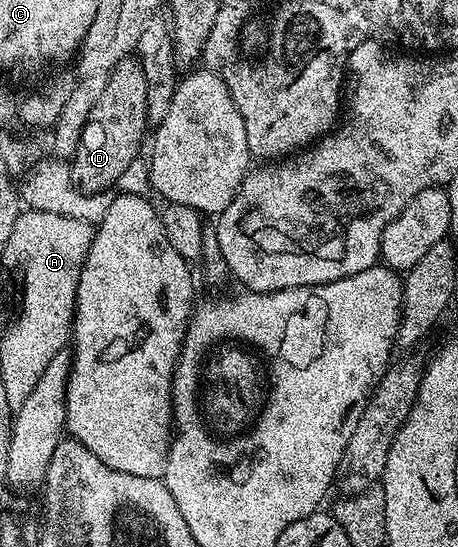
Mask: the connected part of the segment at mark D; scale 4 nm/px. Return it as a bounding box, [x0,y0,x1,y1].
[70,56,148,195]

